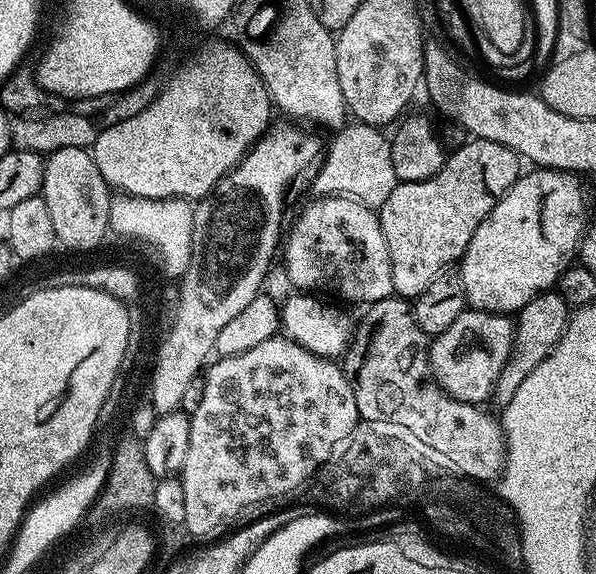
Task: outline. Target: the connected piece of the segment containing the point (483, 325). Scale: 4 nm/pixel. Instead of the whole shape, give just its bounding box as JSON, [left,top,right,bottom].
[429,310,516,406]

